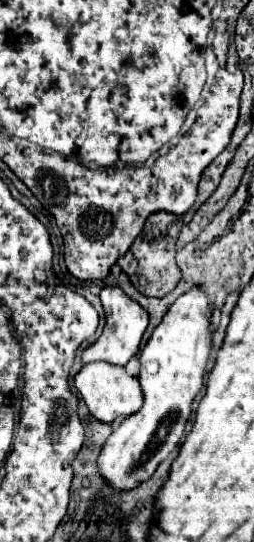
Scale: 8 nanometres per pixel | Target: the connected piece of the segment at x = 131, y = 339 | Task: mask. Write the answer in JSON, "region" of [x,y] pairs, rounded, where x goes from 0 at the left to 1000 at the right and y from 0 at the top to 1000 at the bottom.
{"region":[[[413,526],[390,541],[406,570],[413,570],[413,603],[398,622],[350,637],[319,662],[327,670],[366,670],[366,666],[421,666],[445,673],[500,673],[500,666],[539,651],[555,622],[579,607],[587,596],[587,581],[571,577],[571,570],[555,570],[555,563],[539,563],[539,555],[524,555],[516,548],[492,548],[492,541],[476,541],[476,530],[453,526]]]}

